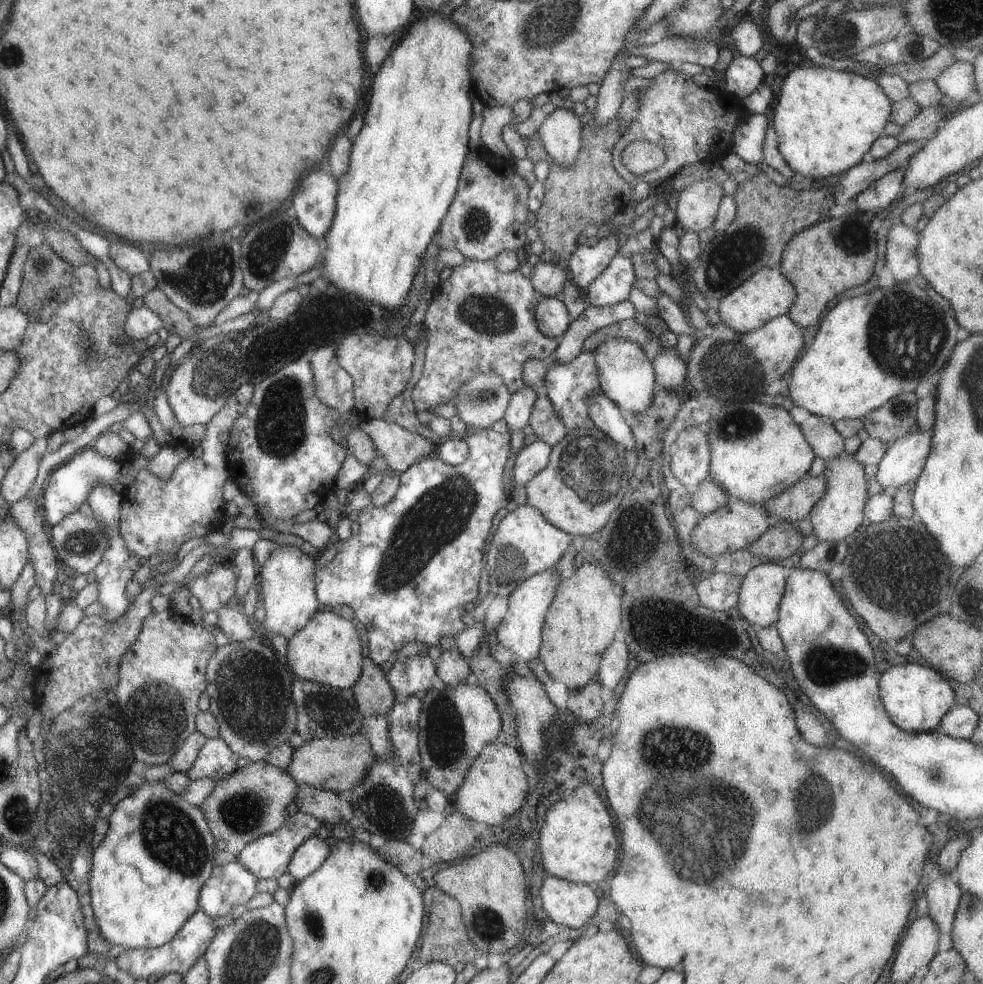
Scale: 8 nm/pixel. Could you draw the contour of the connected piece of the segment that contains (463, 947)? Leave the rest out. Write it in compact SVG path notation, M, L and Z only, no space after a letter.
M441 892L440 896L432 902L428 920L424 920L423 931L420 932L419 963L424 965L428 962L446 962L455 967L459 962L465 965L473 962L477 954L476 946L472 944L468 930L462 921L462 910L458 900Z

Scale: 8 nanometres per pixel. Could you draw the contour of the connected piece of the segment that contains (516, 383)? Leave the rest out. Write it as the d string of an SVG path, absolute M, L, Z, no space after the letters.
M466 259L463 264L452 268L450 277L433 292L433 299L426 311L424 324L428 331L422 377L412 386L415 412L431 410L438 404L450 403L459 388L481 373L500 375L508 390L513 393L524 385L523 366L528 359L548 359L556 350L561 338L550 338L537 327L535 308L539 303L537 290L534 290L528 277L520 271L500 272L493 260L475 261Z

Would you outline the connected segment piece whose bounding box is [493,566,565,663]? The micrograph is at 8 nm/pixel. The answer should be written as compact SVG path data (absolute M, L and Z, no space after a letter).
M551 566L529 576L510 593L507 611L497 628L493 630L493 645L500 644L512 650L514 663L528 663L539 656L544 619L550 603L554 600L557 586L564 577L565 574L557 571L556 566Z

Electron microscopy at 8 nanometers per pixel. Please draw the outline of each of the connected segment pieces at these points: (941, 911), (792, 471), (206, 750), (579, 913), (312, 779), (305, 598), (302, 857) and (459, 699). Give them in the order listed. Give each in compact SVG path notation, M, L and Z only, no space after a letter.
M940 871L936 878L928 882L928 915L939 931L937 953L951 950L954 946L951 931L963 894L959 885L951 878L951 874Z
M728 401L708 424L709 480L700 483L690 499L692 508L703 515L717 511L729 497L758 504L772 499L806 475L815 459L800 427L781 406Z
M220 736L207 739L187 773L192 781L208 777L218 782L238 768L238 758Z
M548 876L540 888L542 908L548 919L559 924L563 930L577 929L588 923L597 912L600 895L592 884L574 883L554 876Z
M361 731L348 736L316 737L305 741L302 746L295 749L291 763L285 771L305 788L312 786L340 793L360 784L371 770L375 758L369 740Z
M280 545L270 553L261 564L258 576L259 599L265 612L261 624L268 632L266 640L270 640L274 634L289 639L316 614L321 606L315 588L315 560L300 547Z
M313 835L296 848L288 864L287 873L294 878L295 883L301 882L324 864L330 852L332 846Z
M457 648L443 652L435 669L445 686L440 692L434 687L427 690L424 695L424 701L421 703L422 710L419 716L421 772L435 789L438 789L448 797L456 794L465 779L466 773L476 758L480 756L484 747L487 744L498 741L504 722L494 701L487 695L484 688L476 684L475 680L472 679L469 661L460 654Z

